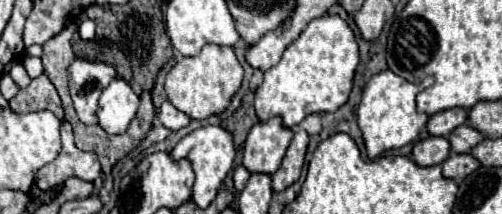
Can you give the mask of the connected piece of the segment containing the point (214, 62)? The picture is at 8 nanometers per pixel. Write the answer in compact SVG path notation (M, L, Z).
M204 45L202 51L194 57L182 57L166 75L166 95L168 101L190 119L206 119L208 115L222 113L230 103L232 95L242 83L242 67L232 51L232 47Z

